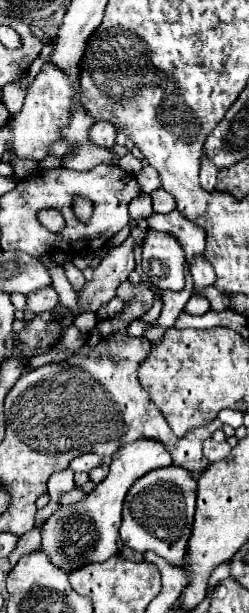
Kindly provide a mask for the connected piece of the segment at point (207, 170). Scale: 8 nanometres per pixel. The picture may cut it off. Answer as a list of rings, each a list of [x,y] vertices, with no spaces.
[[[202,156],[202,168],[200,168],[200,184],[204,190],[212,192],[216,186],[216,176],[218,176],[218,168],[212,168],[212,164],[208,164],[208,158]]]

